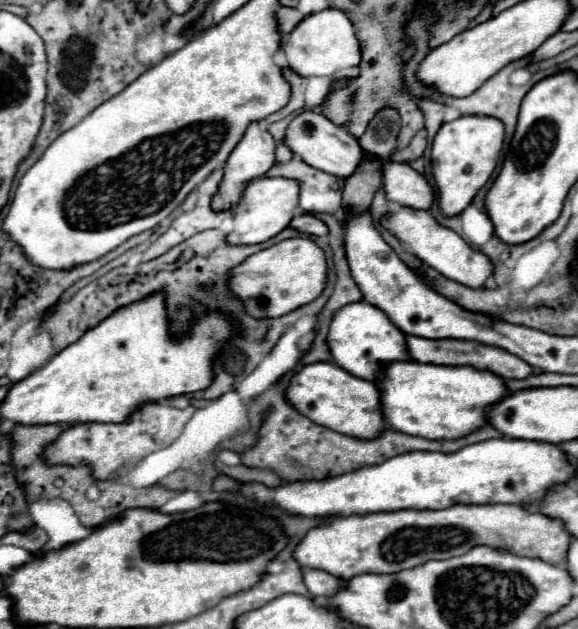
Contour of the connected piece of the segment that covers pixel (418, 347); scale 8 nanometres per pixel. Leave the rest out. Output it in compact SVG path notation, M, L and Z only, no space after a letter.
M407 336L407 348L413 360L417 362L425 362L425 364L445 364L445 366L473 366L479 370L491 370L495 374L499 374L505 380L523 380L531 374L535 374L535 368L531 368L531 364L527 364L525 360L519 360L519 356L503 350L503 348L495 348L495 346L487 346L475 340L429 340L429 338L417 338L417 336Z

